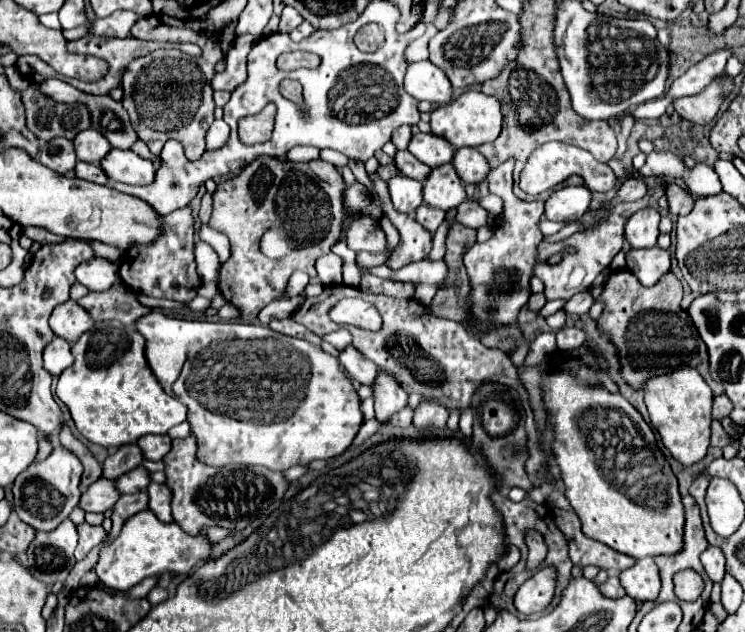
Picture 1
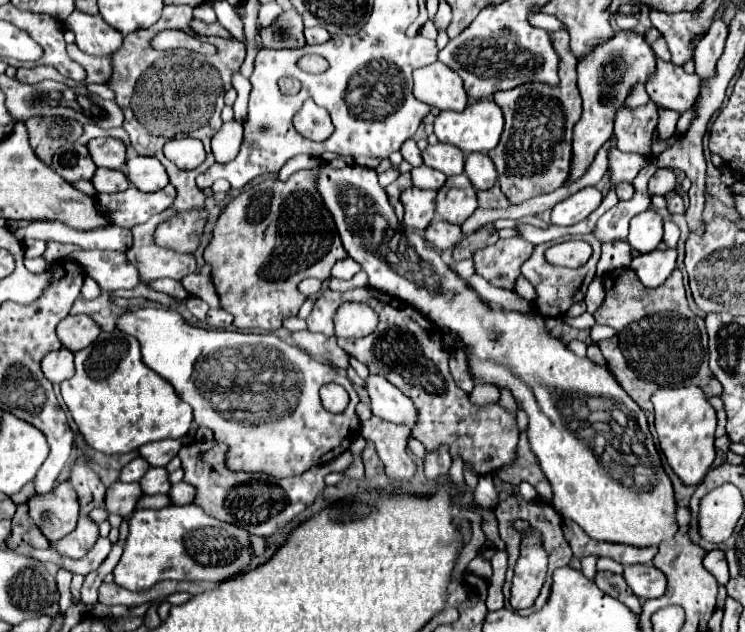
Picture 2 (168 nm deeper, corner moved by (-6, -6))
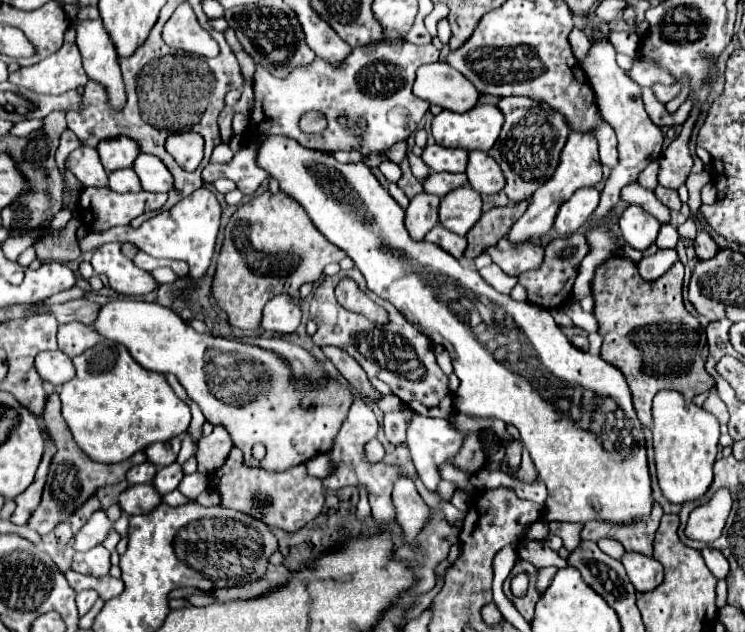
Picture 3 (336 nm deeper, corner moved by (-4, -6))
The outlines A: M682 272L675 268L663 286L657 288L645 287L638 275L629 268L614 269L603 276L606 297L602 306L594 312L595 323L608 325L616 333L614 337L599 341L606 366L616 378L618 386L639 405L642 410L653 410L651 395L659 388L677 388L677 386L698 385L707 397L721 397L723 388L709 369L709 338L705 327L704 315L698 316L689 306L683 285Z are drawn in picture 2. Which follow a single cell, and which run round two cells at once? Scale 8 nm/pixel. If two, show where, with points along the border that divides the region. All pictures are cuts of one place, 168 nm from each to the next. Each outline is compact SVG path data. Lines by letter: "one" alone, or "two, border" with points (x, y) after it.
A: one

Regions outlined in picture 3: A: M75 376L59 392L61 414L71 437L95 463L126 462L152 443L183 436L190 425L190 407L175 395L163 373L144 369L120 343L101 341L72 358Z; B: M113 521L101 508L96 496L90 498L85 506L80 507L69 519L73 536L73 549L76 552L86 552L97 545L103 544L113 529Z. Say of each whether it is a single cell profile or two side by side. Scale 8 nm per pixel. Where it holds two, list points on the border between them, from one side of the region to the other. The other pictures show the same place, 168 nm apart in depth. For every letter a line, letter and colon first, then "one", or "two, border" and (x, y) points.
A: one
B: two, border (100, 509), (96, 510), (75, 534)

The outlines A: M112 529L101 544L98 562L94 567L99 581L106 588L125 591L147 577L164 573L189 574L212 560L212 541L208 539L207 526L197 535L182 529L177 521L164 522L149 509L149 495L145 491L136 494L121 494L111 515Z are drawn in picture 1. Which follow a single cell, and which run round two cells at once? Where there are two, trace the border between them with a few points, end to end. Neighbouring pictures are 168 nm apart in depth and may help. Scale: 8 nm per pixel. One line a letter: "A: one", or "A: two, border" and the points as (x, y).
A: two, border (148, 508), (146, 507), (133, 514), (121, 526), (116, 538), (106, 548), (101, 550)

